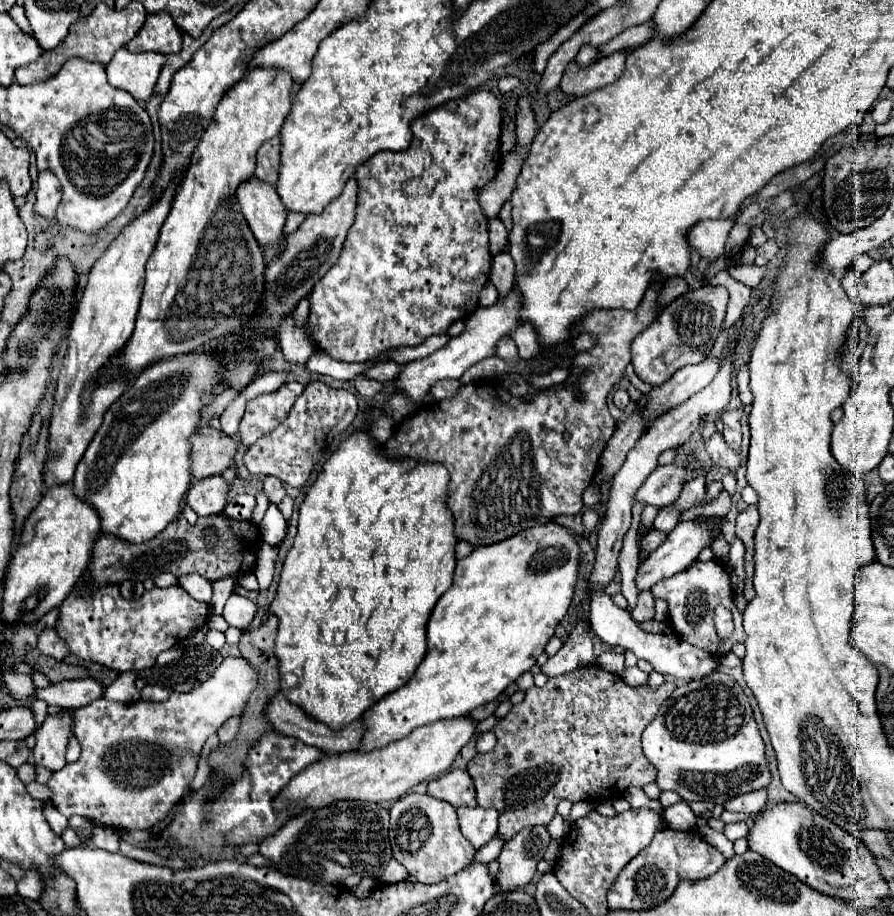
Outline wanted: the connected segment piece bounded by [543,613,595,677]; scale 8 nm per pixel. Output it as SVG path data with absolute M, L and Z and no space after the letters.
M581 613L569 633L569 639L563 643L563 647L557 651L557 655L549 657L549 661L543 665L543 673L549 677L573 671L581 665L595 663L593 655L593 631L589 627L589 621Z

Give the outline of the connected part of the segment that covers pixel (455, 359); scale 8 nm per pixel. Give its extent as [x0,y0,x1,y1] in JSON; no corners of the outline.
[397,287,523,405]

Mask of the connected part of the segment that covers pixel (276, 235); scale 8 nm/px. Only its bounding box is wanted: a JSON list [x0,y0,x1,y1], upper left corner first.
[235,177,287,247]

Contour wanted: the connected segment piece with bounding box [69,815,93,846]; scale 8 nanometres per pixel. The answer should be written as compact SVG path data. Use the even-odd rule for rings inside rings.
M75 815L69 819L69 826L73 827L81 835L81 839L83 839L82 846L86 846L93 828L91 823L87 819Z

